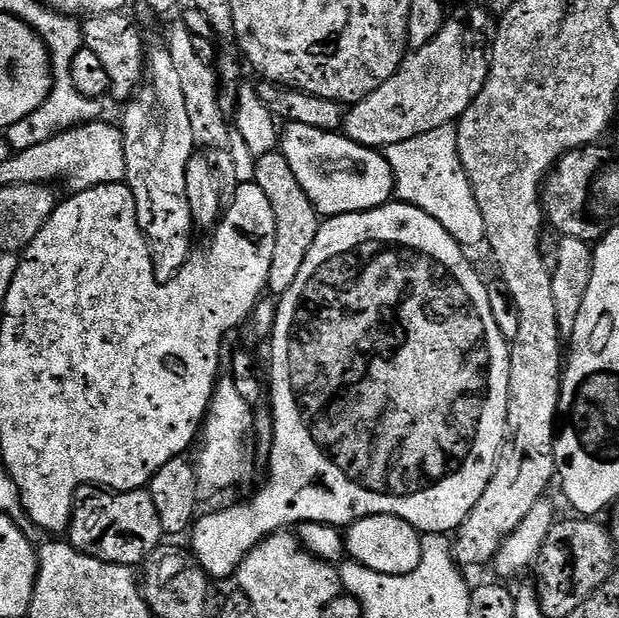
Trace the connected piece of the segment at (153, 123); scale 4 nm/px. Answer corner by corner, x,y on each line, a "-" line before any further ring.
159,44
156,50
153,48
147,50
145,81
131,95
122,110
121,129
127,173
125,184
133,192
133,200
137,204
137,220
141,232
147,238
147,246
151,249
155,278
159,282
170,282
193,254
193,249
191,250
193,223
189,212
189,200
185,196
185,168
189,168
189,160
196,154
197,147
193,140
193,127
189,125
185,96
181,96
181,79
166,45

